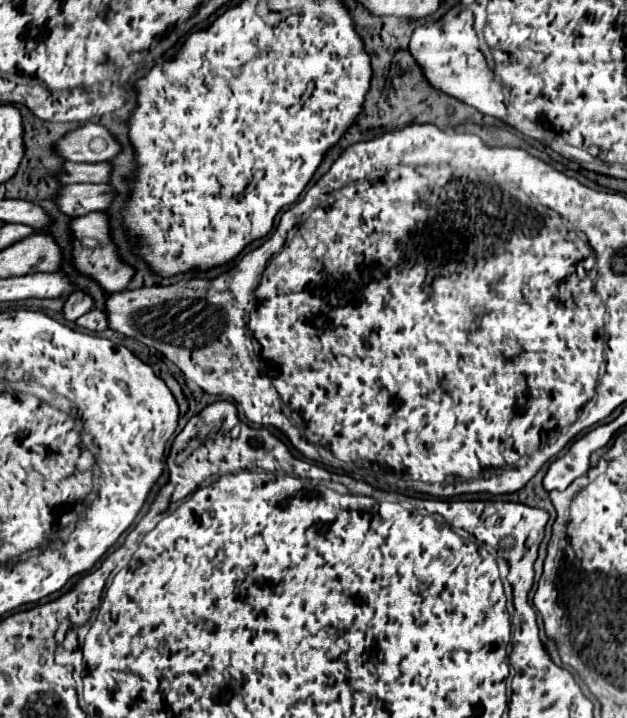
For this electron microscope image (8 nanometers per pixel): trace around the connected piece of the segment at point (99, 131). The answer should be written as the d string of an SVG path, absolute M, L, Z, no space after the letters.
M86 123L80 129L64 135L56 143L56 149L66 161L102 163L114 159L122 151L122 145L104 125Z

